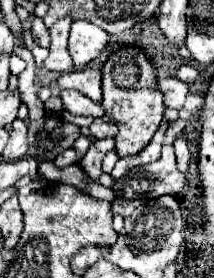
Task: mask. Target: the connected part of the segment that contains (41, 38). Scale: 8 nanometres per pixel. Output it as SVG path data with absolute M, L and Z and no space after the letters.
M38 16L32 18L32 38L34 38L34 42L36 42L38 46L42 46L42 48L48 48L48 46L50 46L48 28L44 26L42 18L38 18Z

